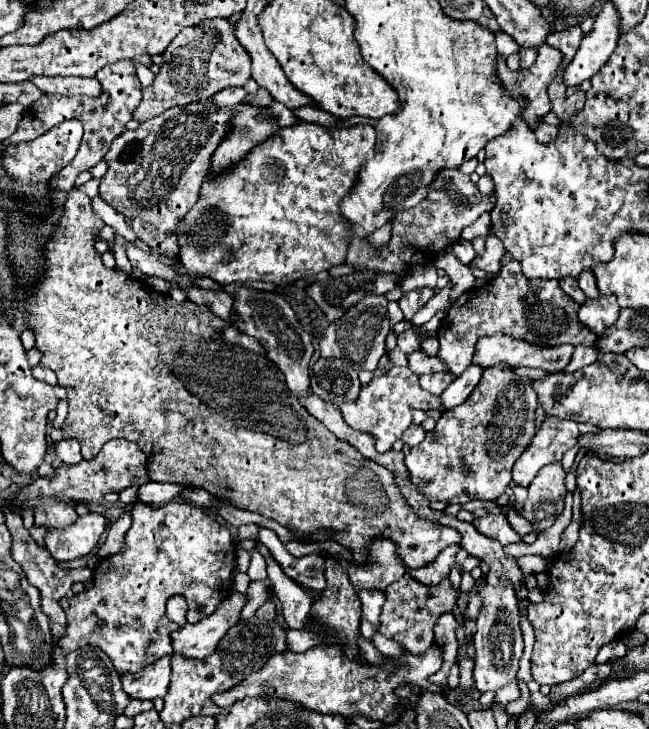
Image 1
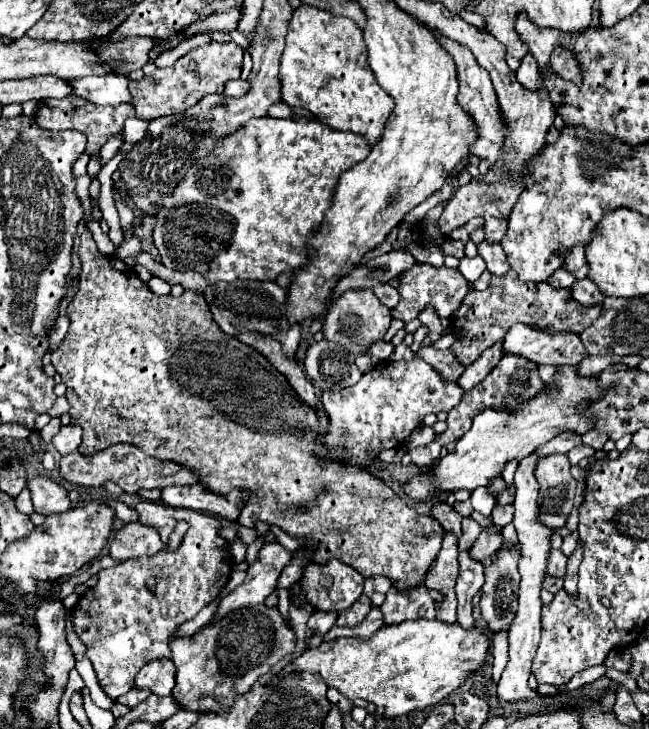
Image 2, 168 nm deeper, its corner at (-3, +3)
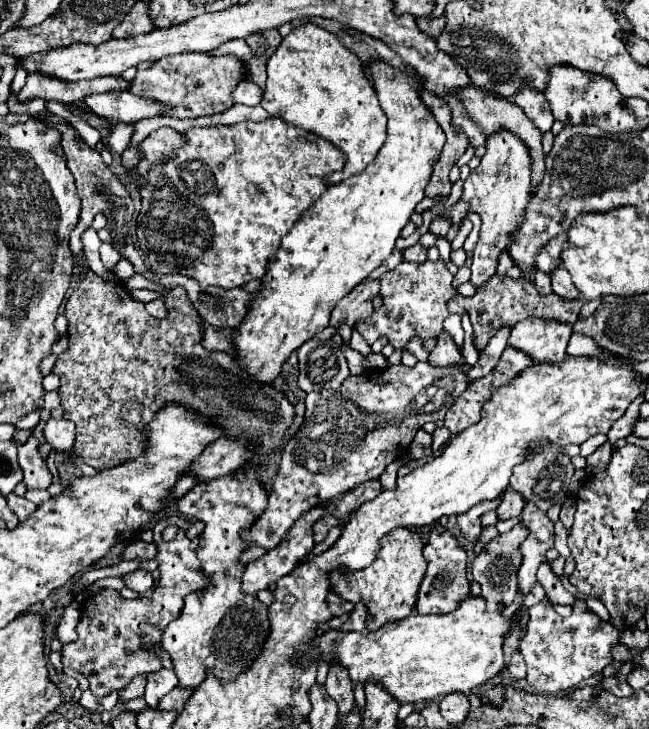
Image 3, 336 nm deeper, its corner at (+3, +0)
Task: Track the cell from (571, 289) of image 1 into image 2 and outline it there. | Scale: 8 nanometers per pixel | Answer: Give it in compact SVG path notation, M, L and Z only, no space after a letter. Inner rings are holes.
M559 268L555 274L551 274L551 278L547 280L551 286L555 286L555 288L569 288L573 282L575 282L575 278L573 278L573 274L569 274L567 270L563 270L563 268Z

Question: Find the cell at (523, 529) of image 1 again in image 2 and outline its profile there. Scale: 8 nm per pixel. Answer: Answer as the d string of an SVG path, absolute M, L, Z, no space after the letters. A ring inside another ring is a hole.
M541 513L541 524L549 526L549 528L561 528L561 526L565 526L567 519L567 515Z

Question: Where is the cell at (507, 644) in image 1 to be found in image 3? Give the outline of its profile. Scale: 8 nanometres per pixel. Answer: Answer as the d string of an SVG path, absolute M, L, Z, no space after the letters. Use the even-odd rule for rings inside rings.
M515 525L511 531L497 535L473 561L473 579L481 585L481 597L487 601L487 611L497 611L499 607L507 607L517 595L517 569L521 565L519 545L527 537L527 529L523 525Z

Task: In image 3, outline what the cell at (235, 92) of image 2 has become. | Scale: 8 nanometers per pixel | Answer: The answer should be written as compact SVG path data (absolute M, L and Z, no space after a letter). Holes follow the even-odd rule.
M243 79L233 91L233 101L235 103L243 103L243 105L257 105L261 101L261 95L263 93L255 83Z

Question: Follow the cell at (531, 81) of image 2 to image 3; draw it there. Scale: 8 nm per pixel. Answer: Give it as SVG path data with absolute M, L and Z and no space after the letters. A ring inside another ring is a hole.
M525 85L525 93L517 93L515 103L523 107L525 115L537 125L537 129L541 133L551 131L551 125L555 119L551 115L549 103L545 101L545 95L539 89L533 89L533 87L527 89L527 85Z

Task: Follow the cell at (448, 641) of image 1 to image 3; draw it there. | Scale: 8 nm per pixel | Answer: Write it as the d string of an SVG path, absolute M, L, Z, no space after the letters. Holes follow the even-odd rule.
M433 525L431 537L423 549L423 555L427 559L427 571L419 589L419 599L415 609L421 615L431 615L431 613L451 613L461 605L465 597L469 597L469 581L465 575L467 569L467 555L459 547L457 539L445 531L441 525Z

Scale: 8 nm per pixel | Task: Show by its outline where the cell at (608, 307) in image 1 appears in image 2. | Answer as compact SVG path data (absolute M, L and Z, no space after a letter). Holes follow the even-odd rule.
M589 278L575 280L571 286L571 294L581 306L595 306L595 304L603 302L603 294L599 292L599 288Z

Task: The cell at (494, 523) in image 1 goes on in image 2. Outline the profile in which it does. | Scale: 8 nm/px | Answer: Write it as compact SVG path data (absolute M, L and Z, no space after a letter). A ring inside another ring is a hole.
M507 504L507 506L495 506L491 518L493 518L493 522L495 522L499 528L507 526L507 524L513 520L513 506L511 506L511 504Z

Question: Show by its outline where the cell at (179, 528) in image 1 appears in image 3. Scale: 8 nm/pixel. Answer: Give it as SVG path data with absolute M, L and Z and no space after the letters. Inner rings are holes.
M163 517L155 523L155 545L157 545L157 557L159 563L159 585L151 593L151 597L137 597L137 599L123 599L119 591L115 589L101 589L93 595L83 607L81 607L81 619L77 625L77 641L67 643L63 647L63 667L77 669L83 673L91 683L91 693L95 697L105 697L111 691L121 691L135 675L143 675L149 671L161 669L159 657L145 649L153 643L157 643L159 633L177 617L177 611L181 613L183 597L189 593L195 593L199 589L205 589L209 585L209 577L201 571L196 551L189 547L189 521L185 517ZM167 525L179 525L181 531L175 541L165 543L161 539L161 533ZM151 633L153 635L151 635ZM117 647L117 649L115 649Z

